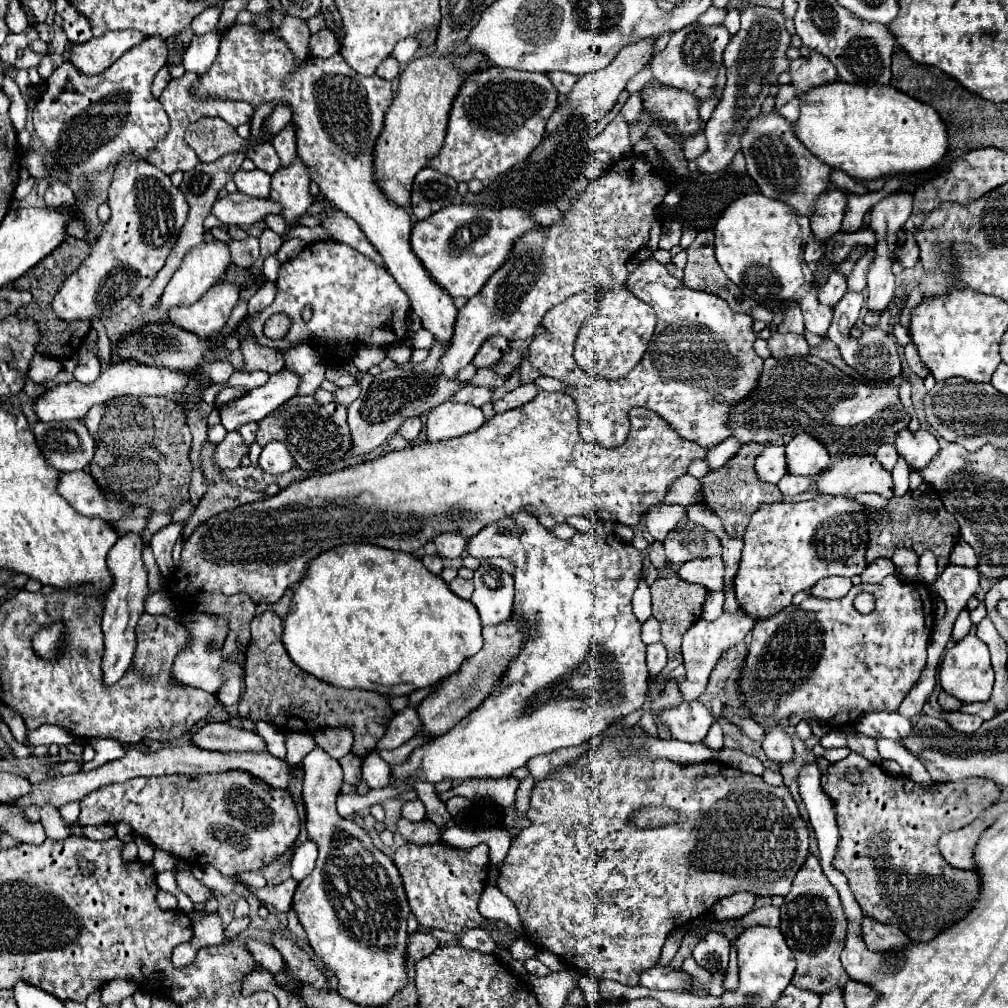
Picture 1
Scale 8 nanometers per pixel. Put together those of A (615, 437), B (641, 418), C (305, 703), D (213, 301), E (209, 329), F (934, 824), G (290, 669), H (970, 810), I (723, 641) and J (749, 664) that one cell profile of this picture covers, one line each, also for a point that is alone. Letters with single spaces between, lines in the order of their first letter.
A
B
C G
D E
F H
I
J

